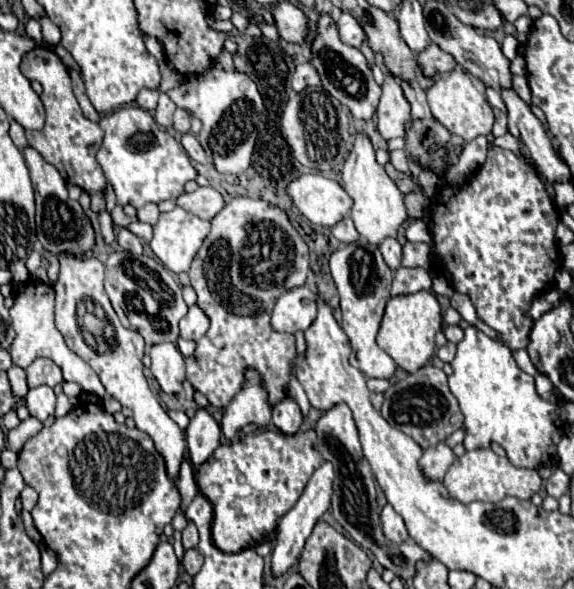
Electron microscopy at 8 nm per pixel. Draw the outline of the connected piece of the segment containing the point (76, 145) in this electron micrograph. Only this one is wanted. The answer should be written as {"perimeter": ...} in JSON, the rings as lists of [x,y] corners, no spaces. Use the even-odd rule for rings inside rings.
{"perimeter":[[[33,48],[29,50],[21,60],[21,72],[29,80],[37,80],[43,86],[41,102],[47,112],[47,120],[43,130],[39,132],[27,132],[27,142],[31,148],[35,148],[49,164],[53,164],[59,174],[65,178],[67,184],[77,184],[79,188],[87,190],[91,194],[91,210],[99,212],[105,206],[105,188],[107,180],[101,172],[101,166],[95,160],[97,150],[103,142],[103,132],[99,124],[87,120],[73,96],[71,78],[67,72],[67,66],[61,62],[61,58],[49,50],[49,48]]]}

